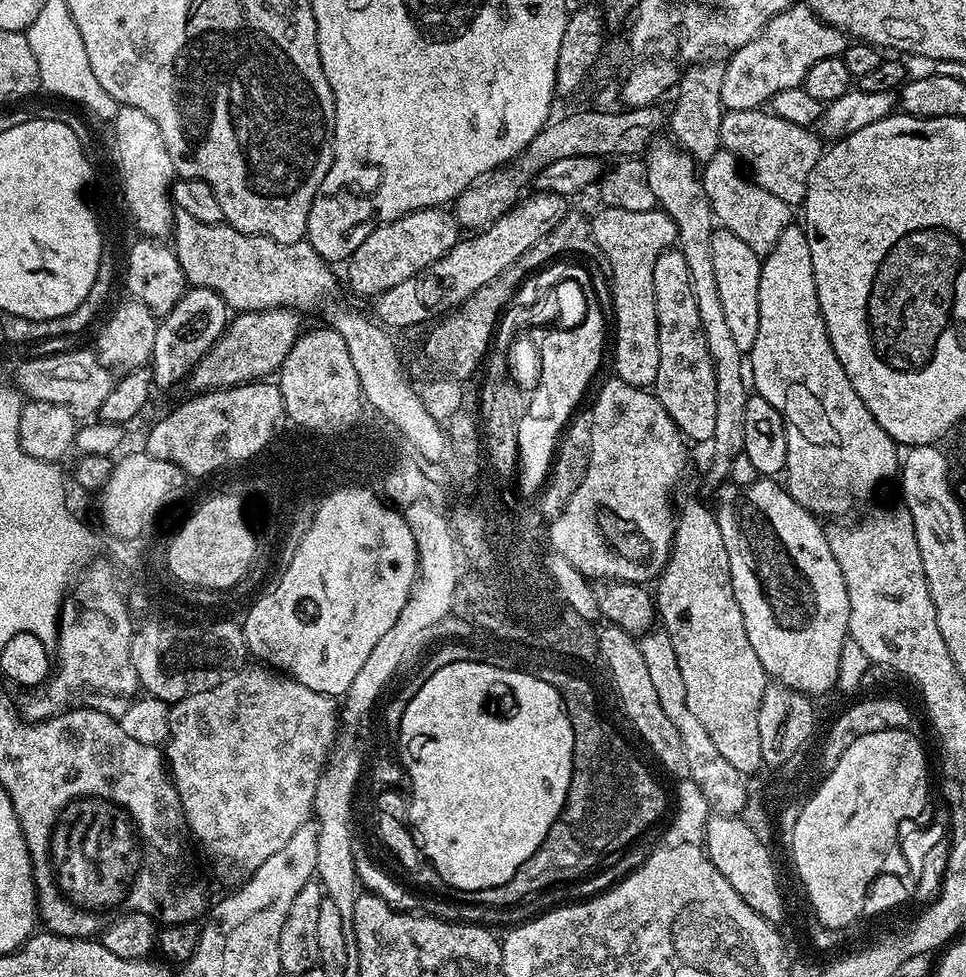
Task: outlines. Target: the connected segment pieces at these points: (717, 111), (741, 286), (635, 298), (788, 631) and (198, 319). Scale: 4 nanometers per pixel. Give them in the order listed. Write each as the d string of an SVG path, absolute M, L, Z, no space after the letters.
M701 62L687 65L679 73L678 83L674 89L676 105L670 112L670 128L677 148L689 152L693 160L703 162L714 158L716 152L721 151L720 131L722 118L725 114L722 102L722 78L724 77L724 64L720 62Z
M717 227L712 233L714 279L718 282L718 295L722 297L722 311L726 317L734 343L738 350L751 353L754 338L758 338L758 282L762 257L754 254L742 238L730 234L730 230Z
M607 206L591 217L590 223L594 242L606 254L607 271L612 272L612 312L616 315L616 372L622 382L635 388L651 389L658 378L658 322L654 302L654 262L663 252L669 251L677 243L676 226L666 213L650 210L618 210Z
M757 478L750 485L737 487L732 490L736 492L730 493L720 505L715 505L714 511L722 542L726 542L726 554L730 554L734 598L738 598L746 638L750 638L758 662L762 662L775 683L817 698L837 687L840 655L844 640L849 637L850 598L834 550L830 550L825 525L820 525L823 523L806 511L783 483L776 483L780 482Z
M195 286L178 298L178 306L159 317L154 334L154 350L150 361L152 382L157 389L172 388L187 379L192 367L216 344L230 323L230 309L214 290Z

